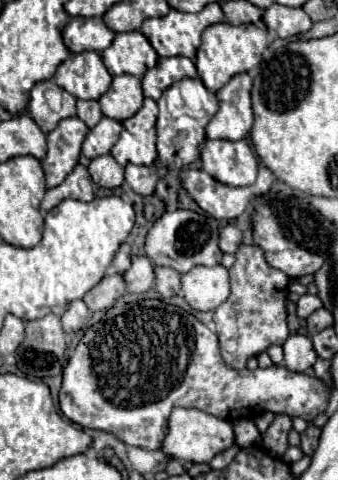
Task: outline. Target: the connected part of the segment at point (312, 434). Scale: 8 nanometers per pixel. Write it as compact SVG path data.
M309 424L307 430L301 434L301 448L303 448L305 454L311 456L311 454L315 452L315 448L317 448L317 444L319 444L319 436L321 436L321 428Z

